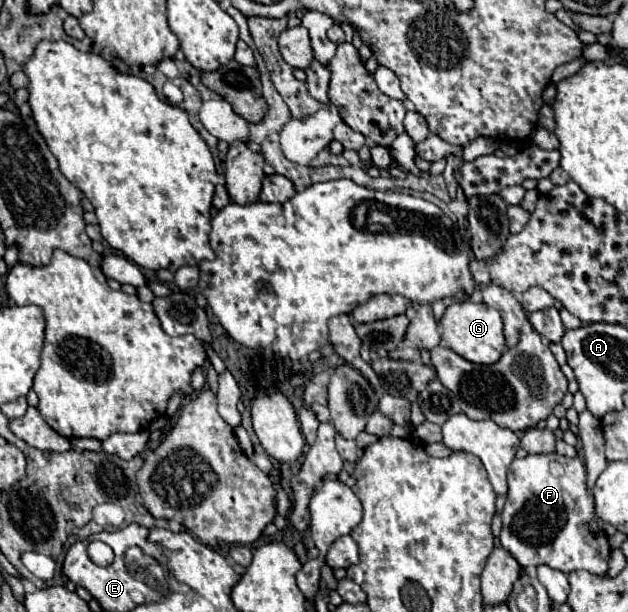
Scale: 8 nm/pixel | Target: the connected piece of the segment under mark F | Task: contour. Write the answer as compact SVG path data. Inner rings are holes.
M559 453L527 455L509 467L509 493L501 513L501 547L523 567L549 565L565 575L585 569L593 575L607 573L609 543L597 525L593 497L585 487L585 463Z

